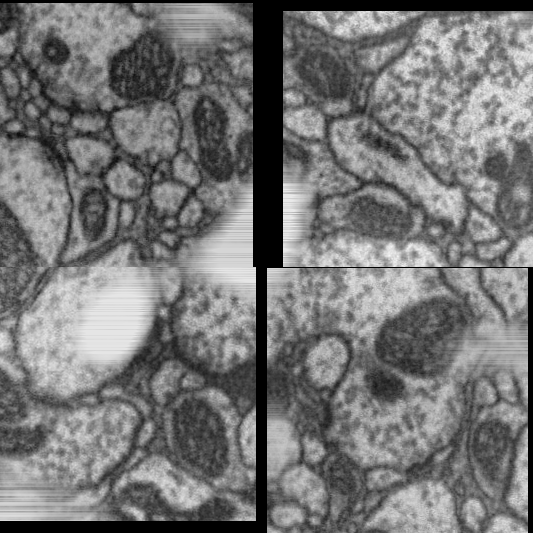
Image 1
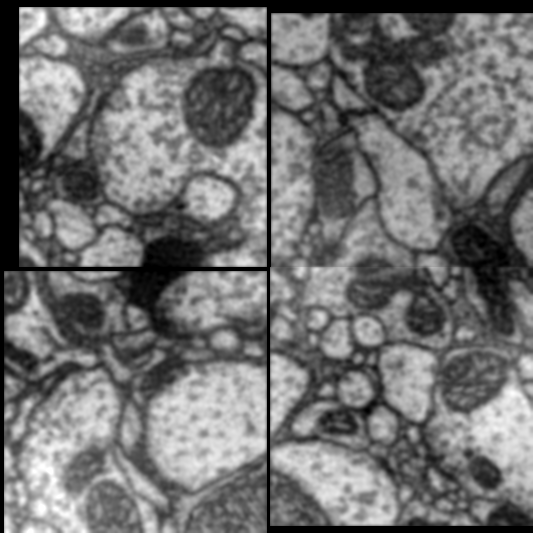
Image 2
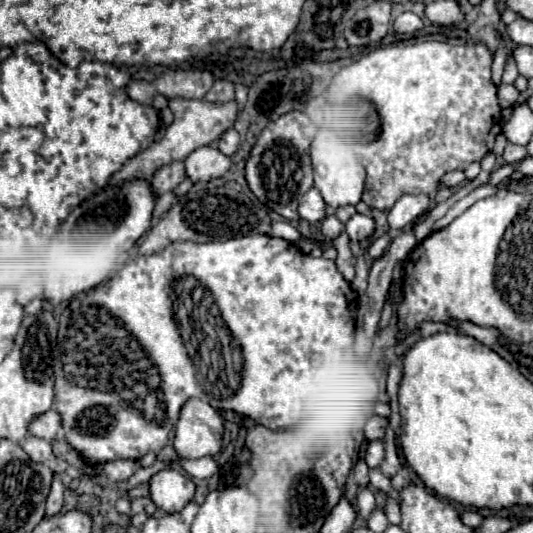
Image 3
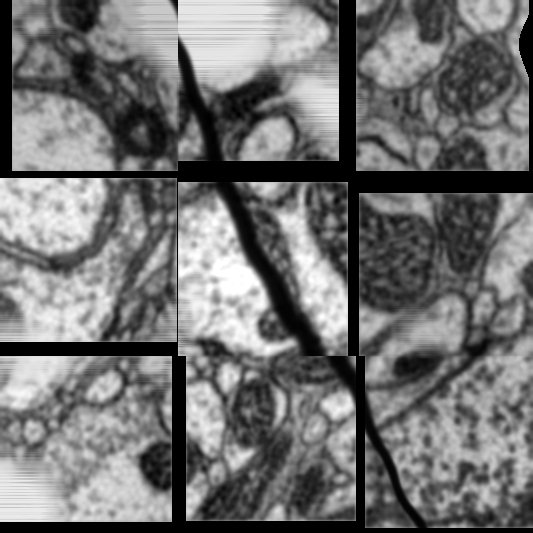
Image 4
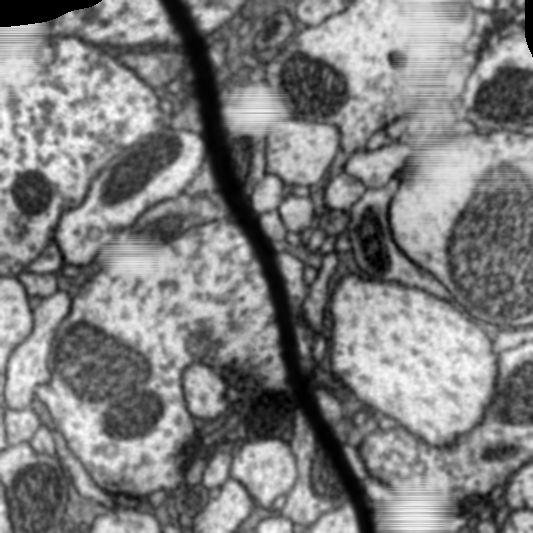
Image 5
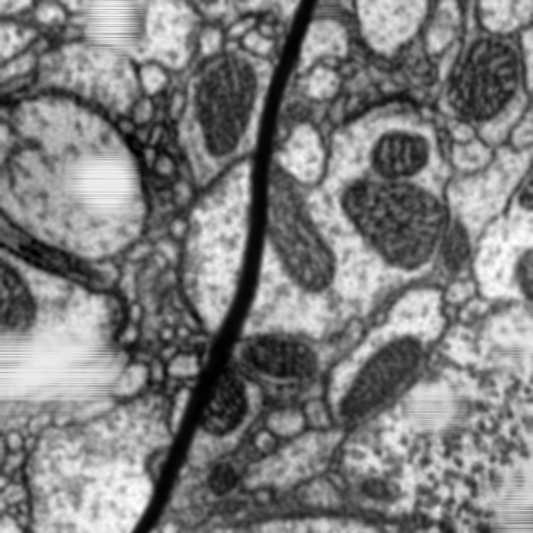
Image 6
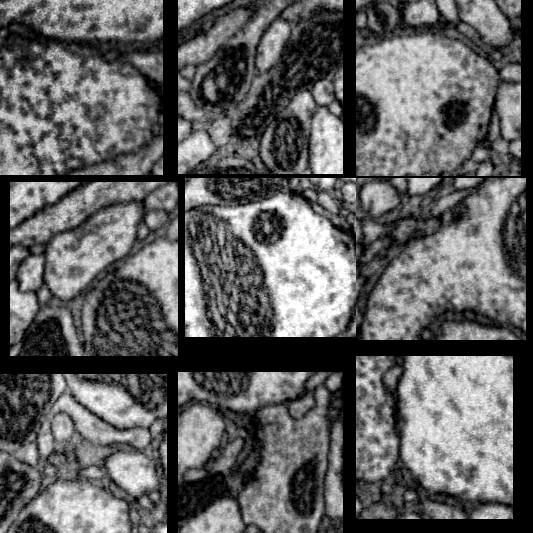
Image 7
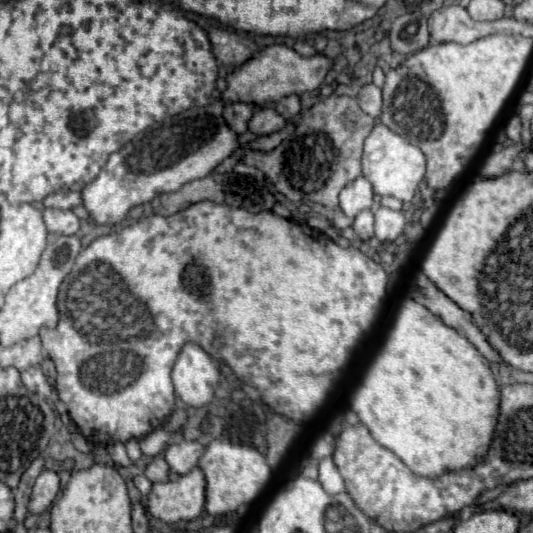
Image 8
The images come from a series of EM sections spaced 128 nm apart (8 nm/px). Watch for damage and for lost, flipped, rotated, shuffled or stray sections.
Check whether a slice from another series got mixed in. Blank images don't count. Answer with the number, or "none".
none

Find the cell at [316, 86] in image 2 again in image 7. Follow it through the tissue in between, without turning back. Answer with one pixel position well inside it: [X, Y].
[31, 274]

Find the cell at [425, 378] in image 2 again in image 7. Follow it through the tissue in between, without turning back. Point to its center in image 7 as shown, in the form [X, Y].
[332, 148]

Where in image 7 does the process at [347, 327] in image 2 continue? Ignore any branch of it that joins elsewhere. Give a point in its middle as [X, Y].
[378, 197]

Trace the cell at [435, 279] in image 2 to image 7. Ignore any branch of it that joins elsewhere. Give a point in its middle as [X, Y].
[199, 147]

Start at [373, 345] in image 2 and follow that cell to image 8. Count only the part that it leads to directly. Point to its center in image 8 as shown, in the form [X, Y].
[359, 195]

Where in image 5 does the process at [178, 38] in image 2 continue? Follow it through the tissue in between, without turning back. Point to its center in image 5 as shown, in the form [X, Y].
[42, 442]

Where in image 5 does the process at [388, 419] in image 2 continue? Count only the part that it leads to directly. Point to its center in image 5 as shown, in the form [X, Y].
[376, 167]

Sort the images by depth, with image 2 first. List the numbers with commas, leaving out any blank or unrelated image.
2, 1, 5, 8, 6, 3, 4, 7

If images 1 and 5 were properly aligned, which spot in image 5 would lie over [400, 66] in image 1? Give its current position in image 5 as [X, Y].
[121, 80]

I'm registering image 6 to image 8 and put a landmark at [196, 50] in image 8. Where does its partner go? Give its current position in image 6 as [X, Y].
[360, 490]

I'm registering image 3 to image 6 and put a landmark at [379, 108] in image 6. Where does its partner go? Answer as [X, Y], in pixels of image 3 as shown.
[121, 468]

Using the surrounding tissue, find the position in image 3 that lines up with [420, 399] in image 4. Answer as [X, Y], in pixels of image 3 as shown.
[90, 189]

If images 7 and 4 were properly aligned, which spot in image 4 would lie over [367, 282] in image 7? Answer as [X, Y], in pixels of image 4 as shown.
[158, 270]

